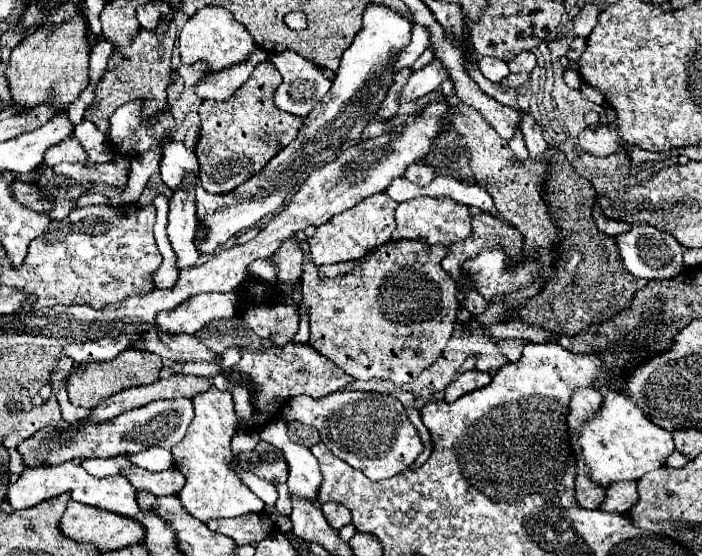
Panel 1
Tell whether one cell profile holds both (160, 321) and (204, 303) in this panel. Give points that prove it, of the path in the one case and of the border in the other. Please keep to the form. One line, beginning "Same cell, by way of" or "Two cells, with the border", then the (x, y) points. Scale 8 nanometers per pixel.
Same cell, by way of (166, 321)

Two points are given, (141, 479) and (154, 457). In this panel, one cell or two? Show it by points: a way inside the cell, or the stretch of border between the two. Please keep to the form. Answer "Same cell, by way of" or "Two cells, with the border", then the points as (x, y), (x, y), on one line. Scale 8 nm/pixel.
Two cells, with the border (136, 467), (144, 468), (145, 470), (149, 470), (149, 472), (164, 472), (165, 470), (168, 470), (169, 468), (171, 468), (171, 466), (174, 465)

